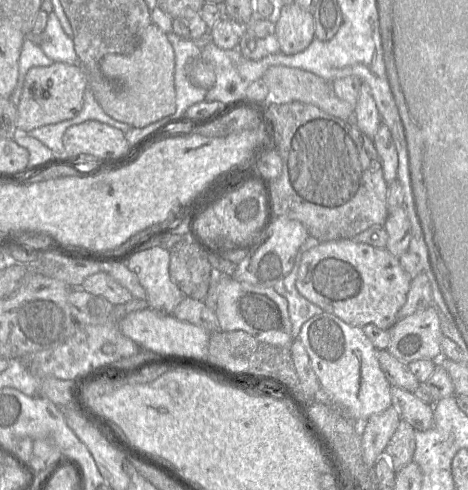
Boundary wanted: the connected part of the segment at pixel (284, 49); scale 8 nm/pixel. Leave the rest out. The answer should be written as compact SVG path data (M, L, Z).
M295 3L283 5L276 22L275 35L281 53L294 55L304 51L315 39L312 13Z

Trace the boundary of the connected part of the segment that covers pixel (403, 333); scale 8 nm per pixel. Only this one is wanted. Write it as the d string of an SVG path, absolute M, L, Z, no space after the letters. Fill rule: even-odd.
M433 306L400 318L389 330L388 352L404 364L442 357L439 317Z

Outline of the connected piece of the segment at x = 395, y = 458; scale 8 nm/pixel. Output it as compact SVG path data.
M400 420L384 452L395 473L413 461L415 445L414 428Z

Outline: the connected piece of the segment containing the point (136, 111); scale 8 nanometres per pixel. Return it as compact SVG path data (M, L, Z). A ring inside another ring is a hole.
M151 23L137 48L130 54L105 55L95 66L83 66L94 98L113 119L143 128L176 110L174 86L175 55L168 35Z

